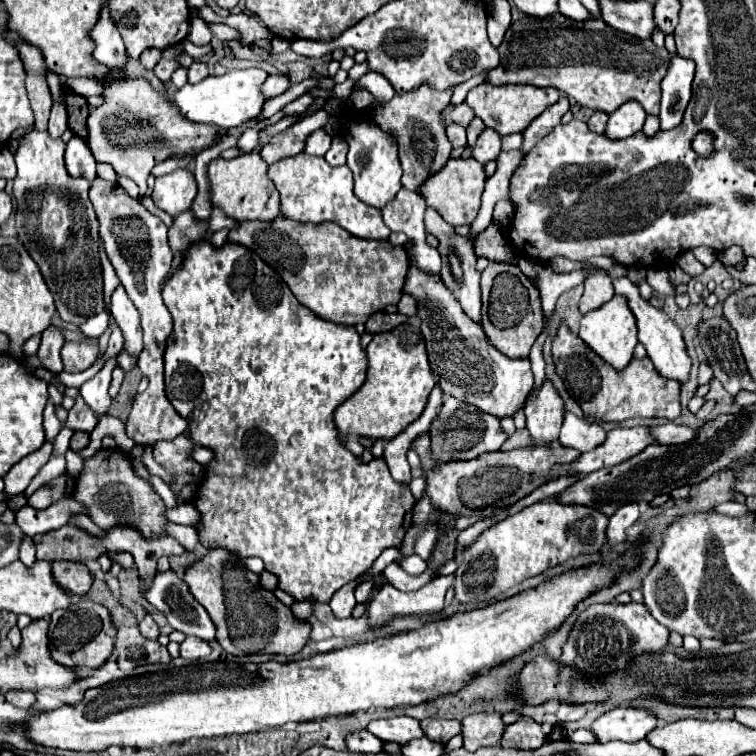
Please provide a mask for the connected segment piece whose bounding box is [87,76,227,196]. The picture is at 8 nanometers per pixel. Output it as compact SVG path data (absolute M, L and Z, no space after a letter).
M125 76L121 80L109 80L103 90L103 104L91 110L87 118L87 128L89 128L89 148L95 156L97 162L107 162L115 168L117 174L127 176L135 180L145 196L147 192L147 178L149 172L155 164L171 158L171 156L187 156L187 154L197 154L217 142L219 136L223 136L227 130L217 128L215 124L195 124L191 120L185 120L179 112L179 108L171 102L169 90L155 90L147 80L143 78L131 78Z

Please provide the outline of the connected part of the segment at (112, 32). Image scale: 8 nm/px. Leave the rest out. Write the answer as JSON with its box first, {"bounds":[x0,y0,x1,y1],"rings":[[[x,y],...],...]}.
{"bounds":[91,2,127,68],"rings":[[[107,2],[99,14],[99,22],[91,30],[91,38],[97,44],[97,48],[93,52],[97,62],[101,62],[109,68],[125,68],[127,52],[125,52],[121,34],[117,32],[117,26],[113,24],[113,20],[109,16],[109,4]]]}

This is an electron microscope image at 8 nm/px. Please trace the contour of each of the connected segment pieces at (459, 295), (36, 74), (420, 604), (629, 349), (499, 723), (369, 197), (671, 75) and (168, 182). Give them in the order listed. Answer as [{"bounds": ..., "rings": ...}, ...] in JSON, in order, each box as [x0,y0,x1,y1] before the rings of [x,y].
[{"bounds":[425,210,481,322],"rings":[[[435,210],[425,212],[425,228],[433,236],[439,238],[439,254],[443,258],[443,268],[441,268],[441,278],[443,284],[453,292],[455,300],[461,304],[463,312],[479,322],[481,320],[481,290],[479,290],[479,272],[475,268],[475,252],[473,252],[473,242],[469,242],[465,236],[457,236],[453,232],[453,226],[449,226],[441,216],[437,216]]]},{"bounds":[17,38,53,130],"rings":[[[17,38],[17,48],[25,64],[25,88],[31,100],[33,114],[35,114],[35,128],[47,130],[47,120],[49,120],[49,112],[53,106],[53,98],[45,82],[45,70],[47,70],[45,62],[41,58],[41,52],[35,46],[29,46],[27,42],[19,38]]]},{"bounds":[367,576,453,628],"rings":[[[438,576],[417,591],[401,592],[393,586],[381,586],[373,596],[367,612],[367,626],[381,628],[397,616],[439,614],[445,608],[445,592],[453,584],[453,576]]]},{"bounds":[579,296,637,370],"rings":[[[613,296],[607,304],[603,304],[601,308],[585,314],[581,318],[581,330],[579,330],[579,338],[593,350],[597,352],[607,364],[611,364],[617,370],[623,370],[629,360],[633,358],[633,348],[637,346],[637,326],[633,320],[633,312],[629,312],[629,306],[625,302],[625,298],[621,296]]]},{"bounds":[461,714,505,752],"rings":[[[471,714],[461,722],[463,734],[463,748],[469,752],[483,747],[495,746],[501,740],[505,724],[501,714]]]},{"bounds":[341,118,401,208],"rings":[[[371,118],[341,120],[341,134],[345,134],[349,144],[347,166],[355,176],[355,194],[365,204],[383,208],[401,190],[401,164],[397,158],[397,144]]]},{"bounds":[661,56,695,130],"rings":[[[675,56],[671,60],[669,72],[661,82],[661,130],[673,130],[681,124],[683,112],[691,100],[691,82],[695,74],[695,62]]]},{"bounds":[153,170,197,216],"rings":[[[173,170],[161,178],[155,178],[153,202],[157,208],[165,210],[171,216],[177,216],[191,208],[191,202],[197,196],[197,182],[191,170]]]}]

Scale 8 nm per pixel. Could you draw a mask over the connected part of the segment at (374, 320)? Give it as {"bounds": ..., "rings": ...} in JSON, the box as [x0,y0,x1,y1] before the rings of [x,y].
{"bounds":[367,312,407,334],"rings":[[[375,312],[369,320],[367,320],[367,332],[369,334],[379,334],[379,332],[385,332],[385,330],[393,330],[395,326],[407,322],[407,316],[405,314],[387,314],[387,312]]]}

